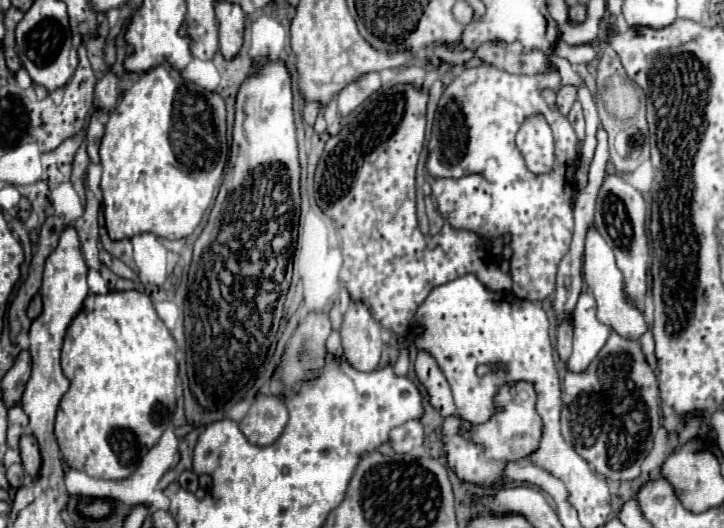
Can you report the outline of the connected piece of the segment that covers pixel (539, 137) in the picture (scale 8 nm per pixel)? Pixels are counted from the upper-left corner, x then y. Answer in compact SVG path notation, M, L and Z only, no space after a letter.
M542 115L528 119L516 135L516 147L520 149L526 167L532 173L546 173L554 165L554 139L552 131Z

